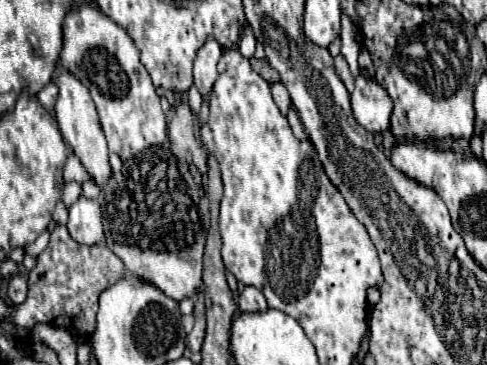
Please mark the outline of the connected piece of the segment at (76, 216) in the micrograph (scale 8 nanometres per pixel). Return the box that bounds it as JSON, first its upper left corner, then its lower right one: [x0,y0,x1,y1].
[67,198,105,244]

